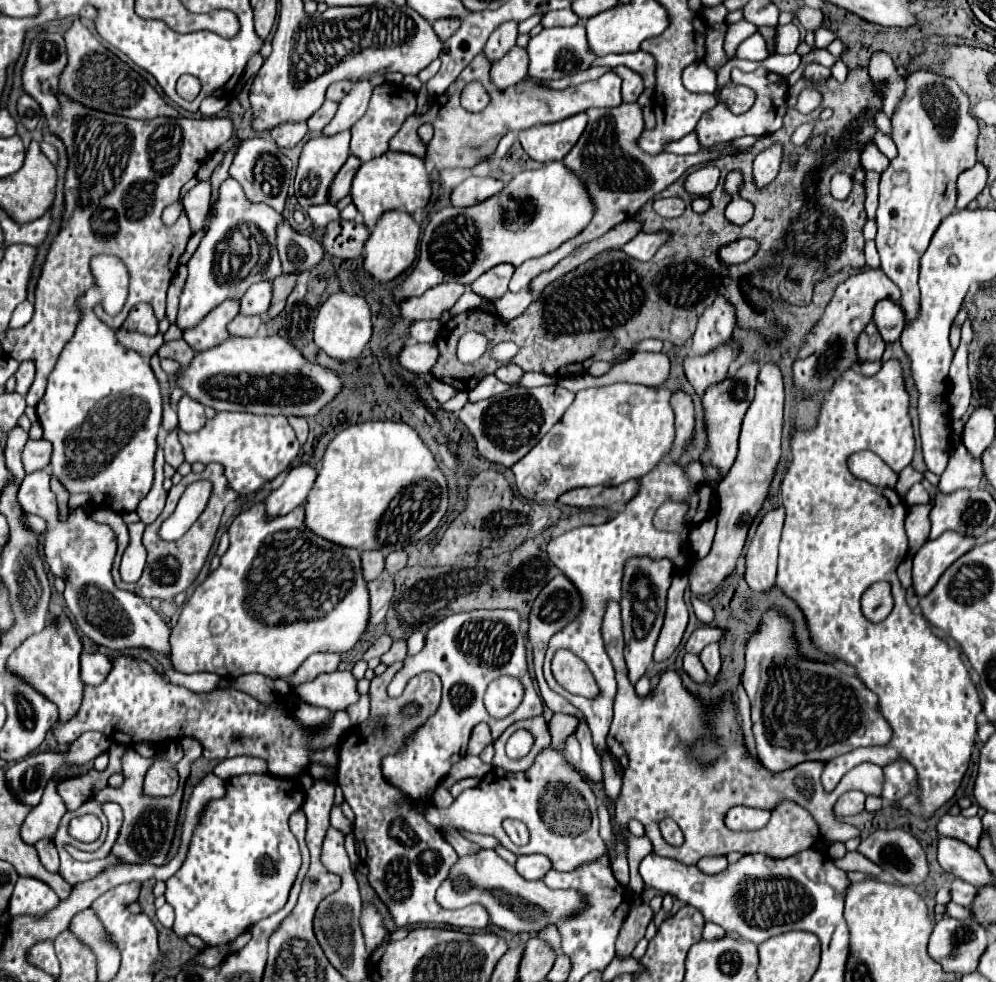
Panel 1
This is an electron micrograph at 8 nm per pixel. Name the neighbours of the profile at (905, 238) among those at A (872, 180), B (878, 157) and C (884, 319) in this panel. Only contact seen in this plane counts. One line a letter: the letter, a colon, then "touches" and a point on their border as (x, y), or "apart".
A: touches (878, 197)
B: touches (886, 168)
C: touches (903, 313)

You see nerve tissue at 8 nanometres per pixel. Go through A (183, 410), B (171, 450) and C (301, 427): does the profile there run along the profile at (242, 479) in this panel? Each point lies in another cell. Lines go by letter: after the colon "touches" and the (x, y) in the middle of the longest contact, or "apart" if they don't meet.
A: touches (194, 431)
B: touches (180, 446)
C: touches (294, 432)

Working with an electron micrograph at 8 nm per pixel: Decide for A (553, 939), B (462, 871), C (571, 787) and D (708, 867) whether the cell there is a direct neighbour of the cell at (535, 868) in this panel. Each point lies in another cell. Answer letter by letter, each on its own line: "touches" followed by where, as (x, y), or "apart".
A: apart
B: touches (523, 876)
C: touches (541, 854)
D: apart

